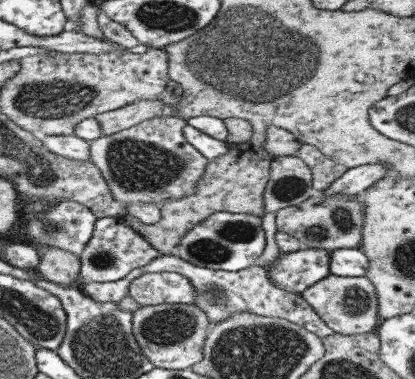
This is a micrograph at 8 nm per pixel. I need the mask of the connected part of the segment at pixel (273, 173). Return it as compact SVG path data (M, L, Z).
M296 154L274 157L270 164L270 179L263 195L266 212L276 212L301 204L316 196L311 169Z

